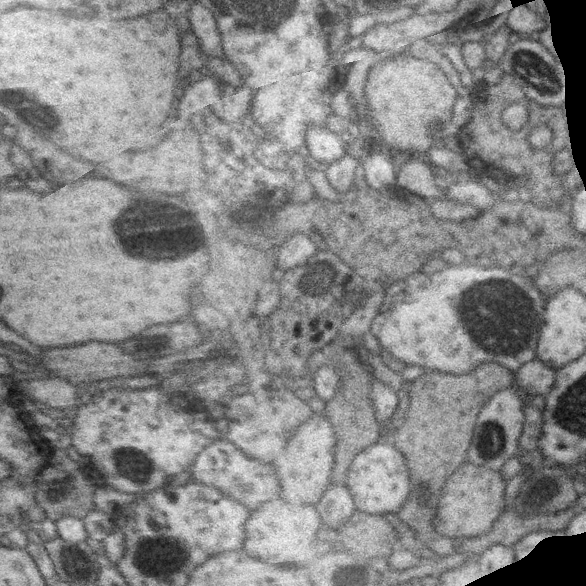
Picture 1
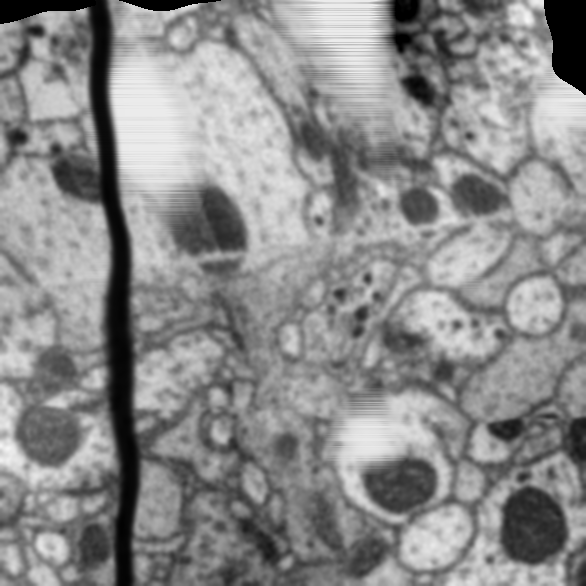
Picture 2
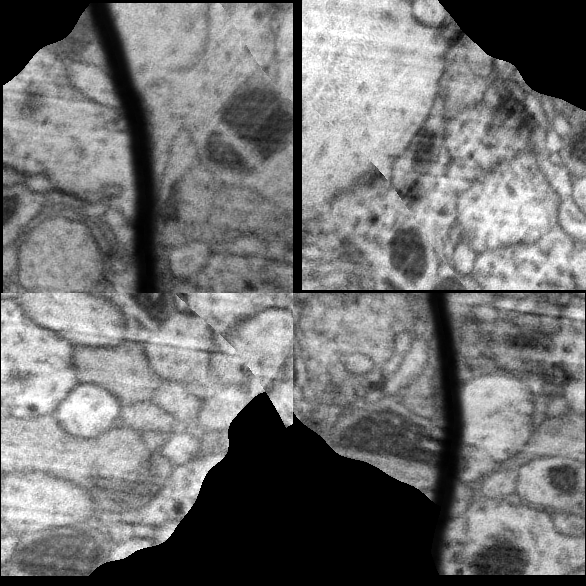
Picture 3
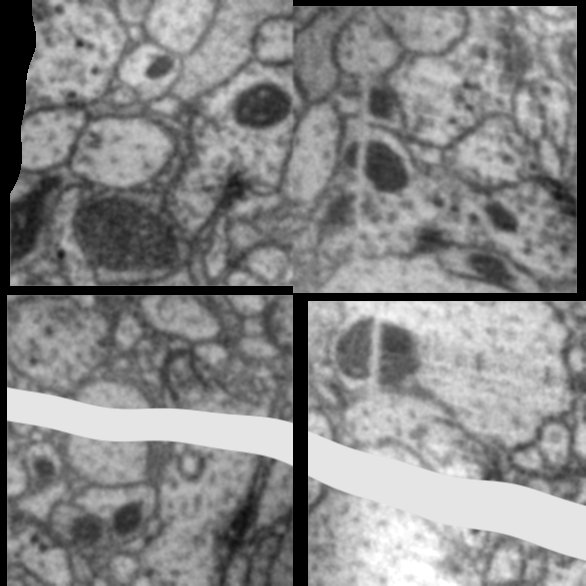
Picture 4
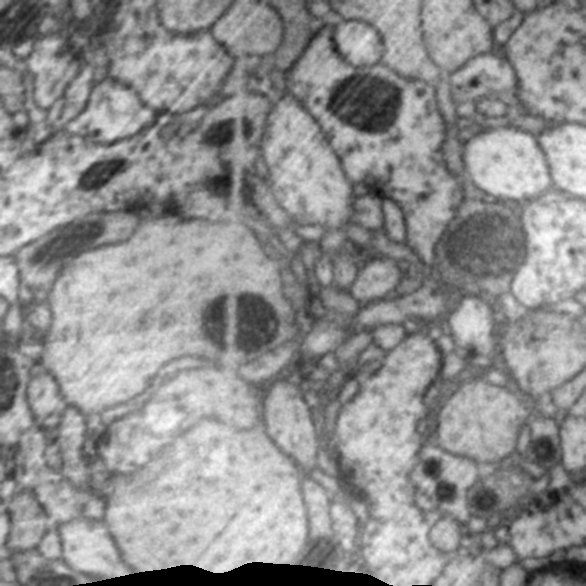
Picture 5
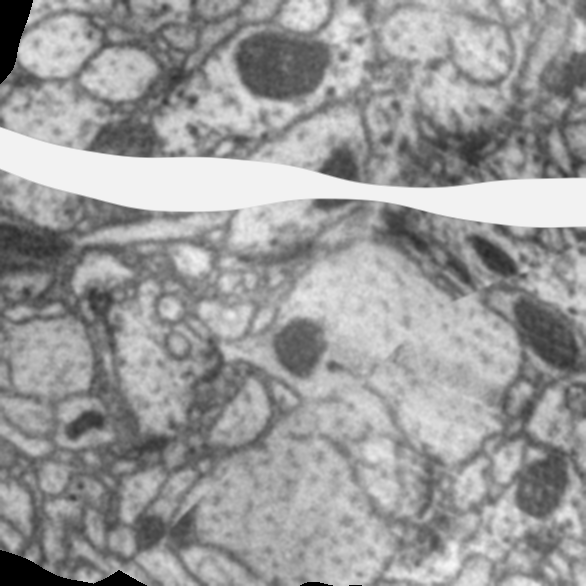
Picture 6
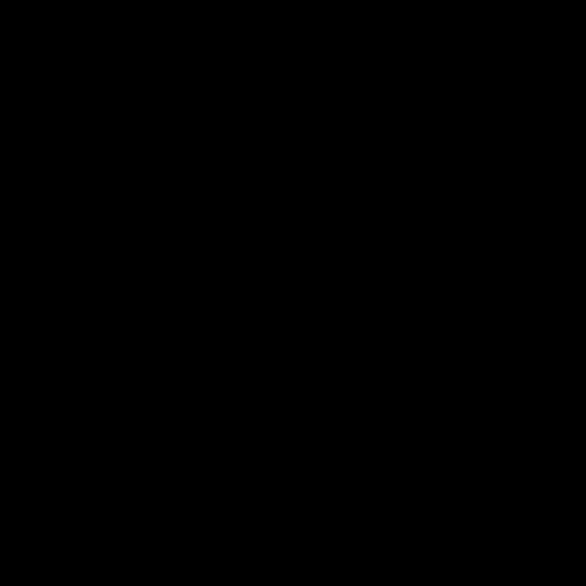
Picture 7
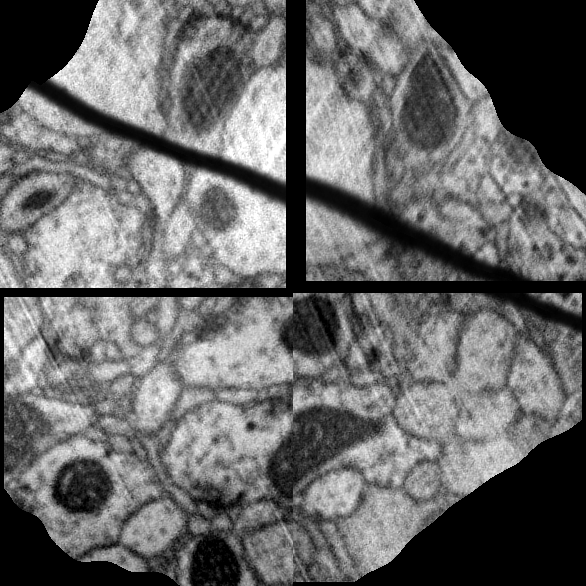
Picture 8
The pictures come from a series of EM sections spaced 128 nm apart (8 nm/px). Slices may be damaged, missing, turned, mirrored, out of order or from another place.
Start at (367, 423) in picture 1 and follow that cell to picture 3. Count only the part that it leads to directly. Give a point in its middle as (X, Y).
(123, 368)

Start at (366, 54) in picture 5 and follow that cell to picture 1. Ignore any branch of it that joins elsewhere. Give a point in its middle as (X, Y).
(378, 480)

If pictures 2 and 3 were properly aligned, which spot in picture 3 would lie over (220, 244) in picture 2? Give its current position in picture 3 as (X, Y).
(250, 139)

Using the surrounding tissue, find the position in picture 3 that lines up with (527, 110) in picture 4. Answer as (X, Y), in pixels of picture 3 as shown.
(564, 218)

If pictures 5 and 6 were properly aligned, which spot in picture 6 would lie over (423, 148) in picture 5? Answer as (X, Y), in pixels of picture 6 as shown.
(217, 90)

